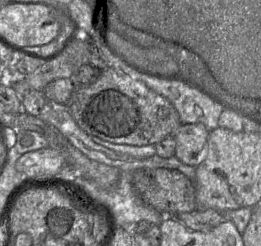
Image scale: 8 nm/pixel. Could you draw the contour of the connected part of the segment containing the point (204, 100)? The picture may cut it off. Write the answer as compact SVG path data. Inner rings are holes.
M129 67L127 75L165 97L177 110L182 124L203 124L210 132L218 127L222 103L179 78L161 78Z

